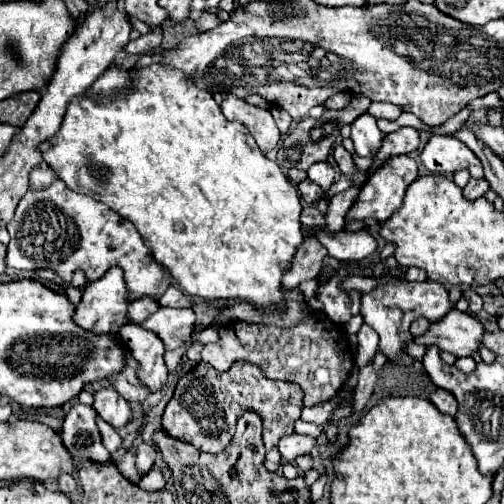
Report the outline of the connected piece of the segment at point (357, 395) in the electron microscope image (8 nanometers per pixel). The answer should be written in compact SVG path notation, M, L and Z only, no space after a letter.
M378 348L374 360L370 360L370 364L366 364L366 368L360 370L358 386L354 390L354 412L360 412L364 408L364 404L370 400L372 390L374 390L374 384L376 384L376 374L382 368L384 362L386 362L386 356Z

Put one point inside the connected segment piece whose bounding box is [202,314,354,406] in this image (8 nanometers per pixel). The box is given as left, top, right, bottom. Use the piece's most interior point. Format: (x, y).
(315, 354)

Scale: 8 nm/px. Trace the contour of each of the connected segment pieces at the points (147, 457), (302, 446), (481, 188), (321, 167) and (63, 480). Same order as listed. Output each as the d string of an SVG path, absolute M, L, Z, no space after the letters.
M140 442L136 448L136 468L142 476L146 476L150 472L154 460L156 460L156 448L146 442Z
M290 434L290 436L284 436L280 438L278 442L278 450L282 454L284 460L292 462L294 458L302 456L302 454L308 454L312 448L314 448L314 438L312 436L300 436L300 434Z
M470 180L466 186L464 186L464 198L466 200L476 200L480 196L484 196L484 192L488 190L488 182L486 180Z
M318 162L308 170L308 178L324 190L324 196L328 196L328 190L334 184L334 176L336 176L336 172L328 162Z
M60 474L56 482L58 482L58 488L60 488L64 494L78 492L78 486L76 486L76 480L72 478L72 474Z

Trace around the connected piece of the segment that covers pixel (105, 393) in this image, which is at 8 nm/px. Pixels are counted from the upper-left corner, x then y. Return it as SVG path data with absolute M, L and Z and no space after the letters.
M100 388L94 392L94 410L114 428L122 428L130 422L132 410L130 404L114 390L114 388Z

